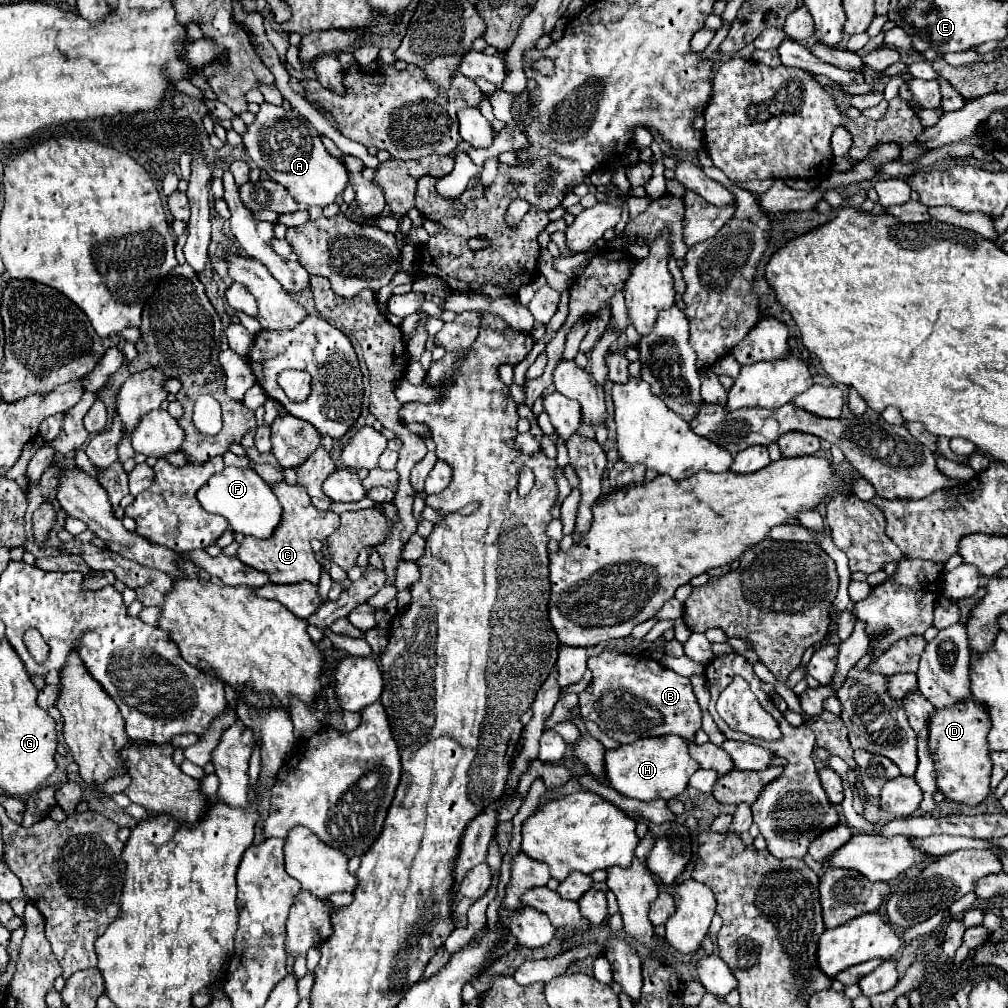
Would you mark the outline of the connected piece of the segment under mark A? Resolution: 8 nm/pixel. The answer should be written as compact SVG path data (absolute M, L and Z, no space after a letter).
M263 103L255 123L249 125L247 133L243 135L243 145L255 165L263 169L273 181L281 183L301 205L325 207L333 203L347 185L345 165L327 153L317 129L303 117L285 111L283 107Z

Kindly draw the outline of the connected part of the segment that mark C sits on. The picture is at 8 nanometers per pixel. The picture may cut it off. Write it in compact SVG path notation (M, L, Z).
M285 481L277 483L273 487L273 491L277 493L277 499L283 507L283 519L277 527L277 531L273 533L271 539L253 539L253 537L245 537L237 557L247 563L249 567L255 567L257 571L263 571L269 575L271 583L301 583L301 581L309 581L313 585L319 583L319 575L321 575L321 565L315 559L315 551L311 549L311 541L319 539L321 543L327 543L327 537L333 535L333 531L337 531L339 527L339 515L333 511L319 511L311 505L311 499L307 495L305 489L301 489L301 485L287 485Z

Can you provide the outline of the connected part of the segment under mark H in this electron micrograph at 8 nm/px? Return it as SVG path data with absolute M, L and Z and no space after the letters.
M677 735L645 737L617 749L605 751L605 779L611 789L625 797L649 801L649 799L671 799L685 791L689 777L699 769L687 753L687 745Z

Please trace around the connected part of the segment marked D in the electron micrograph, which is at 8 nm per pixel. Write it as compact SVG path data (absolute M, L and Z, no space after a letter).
M973 695L951 707L935 709L929 717L929 753L935 763L937 787L953 801L977 805L989 793L989 771L991 757L985 735L989 733L991 719L983 703L977 703Z

